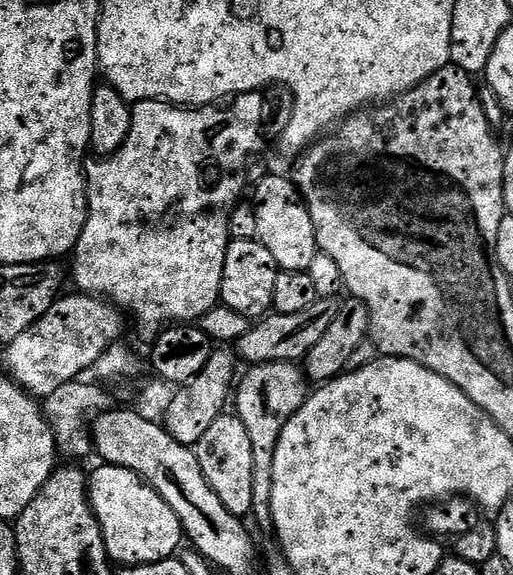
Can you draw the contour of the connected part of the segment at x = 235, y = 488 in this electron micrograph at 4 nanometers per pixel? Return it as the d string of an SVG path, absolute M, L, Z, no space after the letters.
M234 412L220 414L218 420L206 428L202 440L196 442L194 449L202 476L206 476L210 488L214 488L214 496L222 500L226 512L239 519L251 515L254 504L254 448L250 445L246 424L242 424L240 417Z

